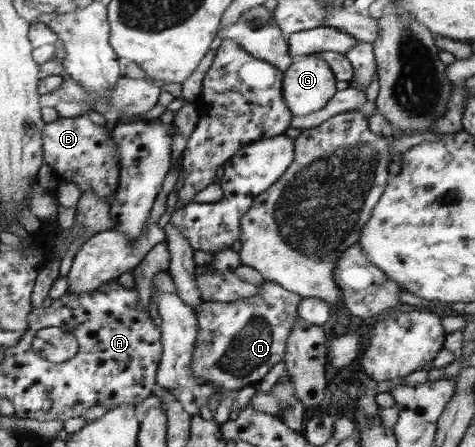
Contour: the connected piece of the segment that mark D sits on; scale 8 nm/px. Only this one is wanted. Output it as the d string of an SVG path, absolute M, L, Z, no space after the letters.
M264 281L260 284L259 291L251 297L234 302L201 302L196 309L199 331L192 359L194 376L203 380L203 383L209 383L227 391L233 391L233 389L239 391L256 385L278 361L284 358L290 331L298 321L297 312L301 300L302 297L299 294L279 284Z

